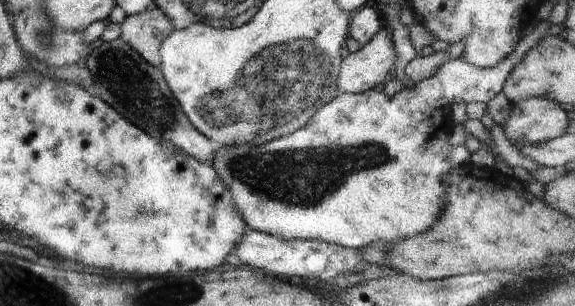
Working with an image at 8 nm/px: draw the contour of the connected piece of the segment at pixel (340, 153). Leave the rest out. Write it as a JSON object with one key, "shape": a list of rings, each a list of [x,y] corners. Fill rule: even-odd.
{"shape":[[[549,20],[538,21],[535,24],[534,30],[527,36],[521,38],[517,42],[516,48],[510,53],[502,62],[489,69],[474,66],[461,56],[457,59],[450,59],[446,61],[434,76],[429,79],[424,79],[424,82],[418,82],[420,86],[414,86],[412,90],[401,90],[393,97],[389,97],[384,91],[370,89],[363,93],[339,93],[334,97],[334,100],[327,102],[318,112],[312,115],[306,126],[294,131],[290,136],[282,136],[278,140],[272,140],[264,146],[250,146],[250,144],[240,144],[240,146],[232,146],[232,148],[224,148],[218,150],[218,156],[214,158],[212,166],[216,168],[217,175],[222,178],[222,182],[231,190],[235,205],[240,211],[242,218],[245,220],[248,228],[255,231],[262,231],[266,234],[277,236],[284,240],[319,240],[327,243],[339,244],[343,247],[350,247],[353,249],[362,249],[369,247],[374,243],[394,243],[400,238],[412,238],[416,235],[429,232],[429,230],[437,223],[444,206],[442,196],[445,194],[446,180],[449,184],[449,174],[454,169],[451,160],[449,159],[449,152],[452,146],[447,141],[448,135],[442,131],[440,132],[434,124],[432,118],[434,114],[438,113],[440,107],[449,107],[457,100],[465,100],[476,103],[490,102],[498,92],[503,90],[504,83],[511,73],[511,70],[519,63],[523,56],[533,47],[543,40],[545,30],[551,26]]]}

